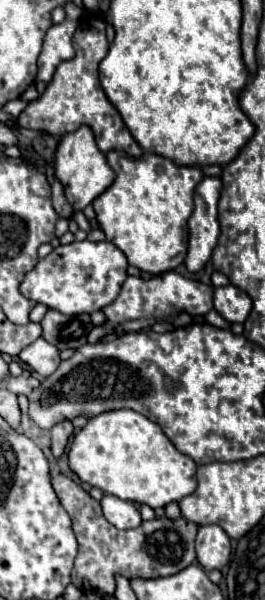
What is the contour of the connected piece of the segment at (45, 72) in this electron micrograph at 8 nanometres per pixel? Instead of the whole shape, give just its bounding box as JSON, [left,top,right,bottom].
[37,18,77,84]

